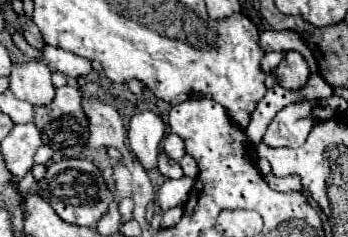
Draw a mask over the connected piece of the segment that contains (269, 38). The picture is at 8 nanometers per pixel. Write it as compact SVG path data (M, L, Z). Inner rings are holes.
M263 30L263 32L259 32L259 46L265 52L287 52L289 48L293 48L305 56L311 70L313 68L317 70L317 62L313 58L311 50L303 42L303 38L293 30Z

